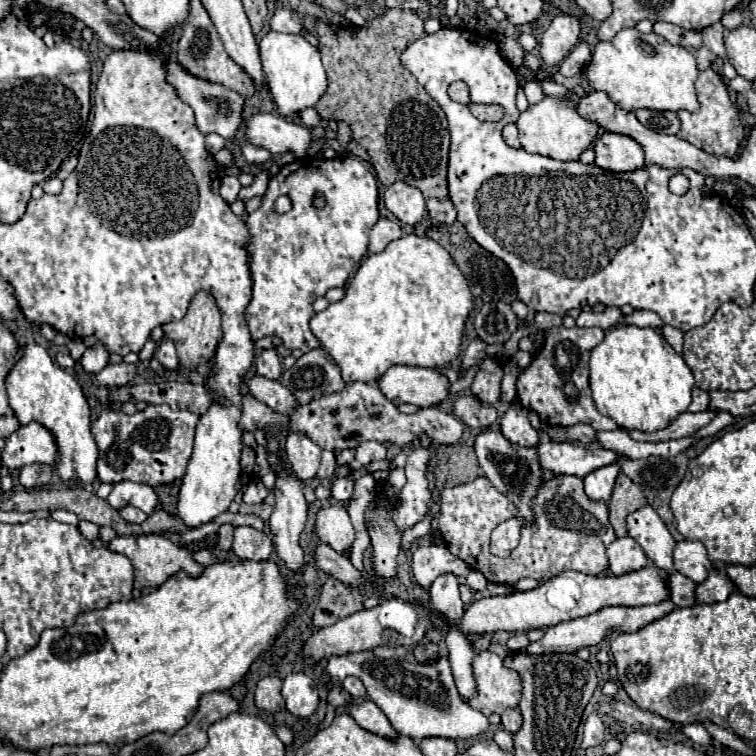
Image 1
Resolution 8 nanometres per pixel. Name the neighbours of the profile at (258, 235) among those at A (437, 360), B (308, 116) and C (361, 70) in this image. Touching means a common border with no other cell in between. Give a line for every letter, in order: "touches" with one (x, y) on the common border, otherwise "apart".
A: touches (312, 332)
B: apart
C: touches (374, 174)

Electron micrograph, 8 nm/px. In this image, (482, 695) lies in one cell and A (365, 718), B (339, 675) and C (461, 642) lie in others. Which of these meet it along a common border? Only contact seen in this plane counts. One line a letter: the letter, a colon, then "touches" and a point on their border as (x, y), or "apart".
A: apart
B: touches (474, 708)
C: touches (473, 677)

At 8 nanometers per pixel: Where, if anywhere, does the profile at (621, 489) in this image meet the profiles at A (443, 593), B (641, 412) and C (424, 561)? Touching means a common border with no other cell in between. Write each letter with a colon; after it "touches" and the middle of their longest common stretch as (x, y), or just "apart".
A: apart
B: apart
C: apart

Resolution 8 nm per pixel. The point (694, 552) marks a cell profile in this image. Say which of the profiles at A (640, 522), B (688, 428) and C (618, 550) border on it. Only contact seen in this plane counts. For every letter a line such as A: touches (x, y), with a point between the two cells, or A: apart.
A: touches (672, 556)
B: apart
C: apart

